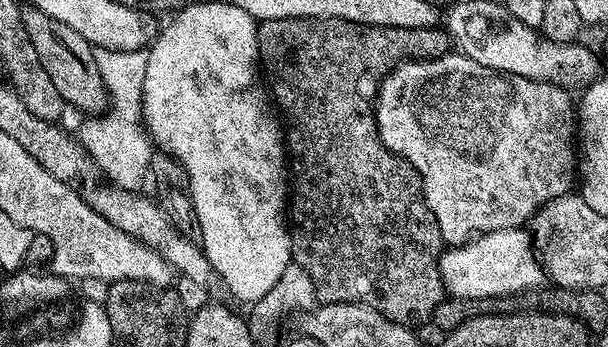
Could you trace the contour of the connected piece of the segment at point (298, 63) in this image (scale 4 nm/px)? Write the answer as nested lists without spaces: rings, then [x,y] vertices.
[[[292,17],[291,19],[277,19],[276,21],[261,21],[258,23],[258,62],[260,64],[261,74],[264,76],[265,86],[268,88],[269,94],[272,96],[273,102],[276,104],[277,110],[280,112],[281,118],[284,120],[284,142],[286,150],[288,152],[288,171],[292,176],[292,194],[288,199],[288,226],[290,229],[290,254],[293,262],[300,265],[300,269],[304,269],[304,273],[308,273],[308,277],[312,277],[312,285],[314,286],[314,298],[319,304],[324,303],[363,303],[368,305],[372,309],[376,309],[384,317],[388,317],[394,323],[399,323],[405,327],[411,329],[421,328],[421,323],[429,324],[431,322],[436,305],[440,305],[440,301],[444,298],[444,288],[442,286],[442,279],[438,275],[438,260],[444,250],[444,244],[442,241],[442,234],[438,228],[438,222],[434,220],[434,214],[430,212],[426,207],[426,201],[423,198],[422,191],[422,178],[418,176],[418,171],[407,161],[402,158],[401,155],[395,155],[394,152],[389,151],[385,145],[378,138],[378,126],[375,123],[375,116],[372,114],[372,104],[378,98],[378,85],[382,82],[384,76],[386,76],[393,67],[398,66],[400,63],[407,62],[405,57],[394,57],[394,55],[380,55],[376,59],[374,53],[368,53],[366,55],[366,61],[364,57],[358,61],[360,67],[356,65],[356,61],[352,59],[350,63],[350,53],[348,53],[348,47],[350,43],[356,45],[358,39],[360,39],[360,31],[358,29],[368,29],[368,25],[363,23],[357,23],[356,21],[344,21],[343,19],[301,19],[300,17]]]

